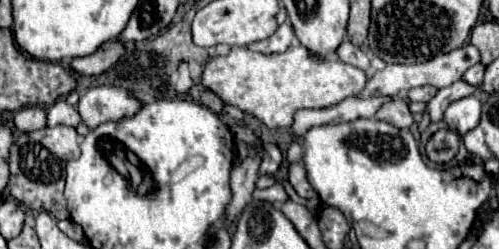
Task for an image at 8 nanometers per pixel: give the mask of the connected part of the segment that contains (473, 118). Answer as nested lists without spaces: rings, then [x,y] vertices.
[[[467,96],[449,104],[443,120],[453,132],[459,132],[459,136],[463,136],[465,132],[473,130],[479,124],[479,116],[481,116],[481,102],[475,96]]]

